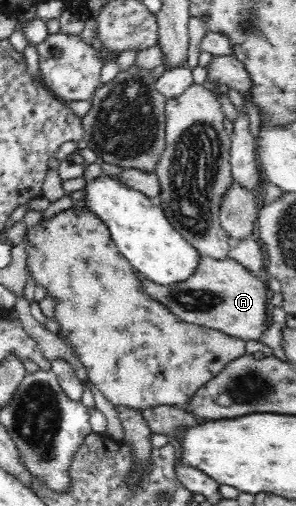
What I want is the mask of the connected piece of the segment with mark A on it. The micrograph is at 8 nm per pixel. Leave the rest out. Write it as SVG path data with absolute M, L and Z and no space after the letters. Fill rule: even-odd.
M202 256L198 260L196 272L184 280L169 287L162 287L148 280L138 271L145 292L158 303L166 306L171 314L192 325L211 327L226 335L238 337L244 341L260 341L270 327L268 322L267 283L260 280L258 274L250 272L244 265L230 257L220 260Z

